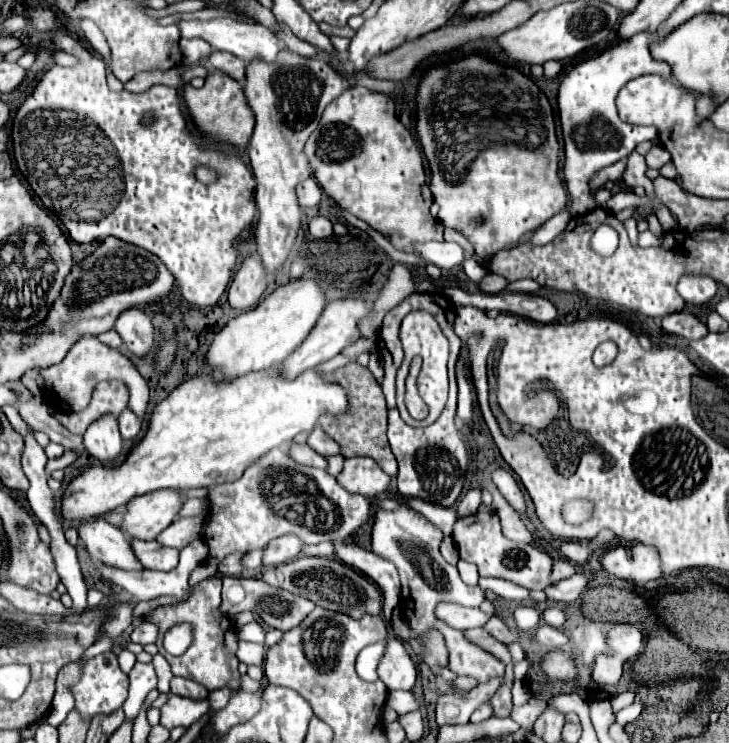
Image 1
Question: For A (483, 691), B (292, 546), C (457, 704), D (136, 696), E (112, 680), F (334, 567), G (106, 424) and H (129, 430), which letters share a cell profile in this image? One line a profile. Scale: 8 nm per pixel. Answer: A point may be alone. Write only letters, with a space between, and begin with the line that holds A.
A C
B
D
E
F
G
H

